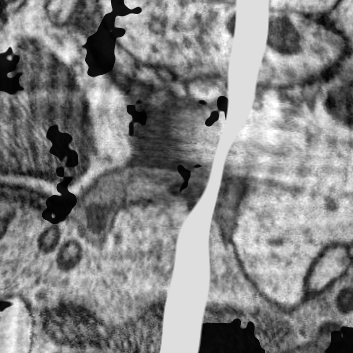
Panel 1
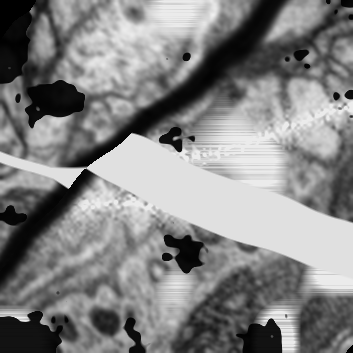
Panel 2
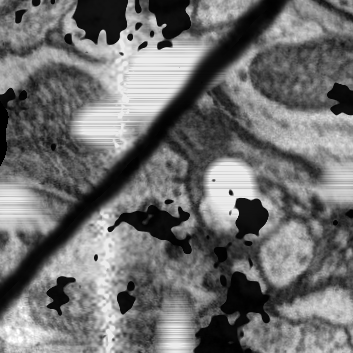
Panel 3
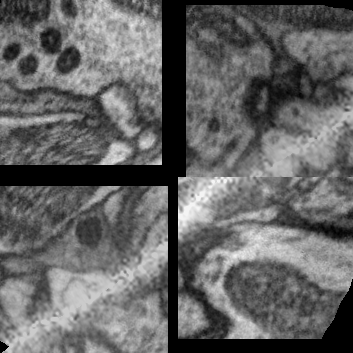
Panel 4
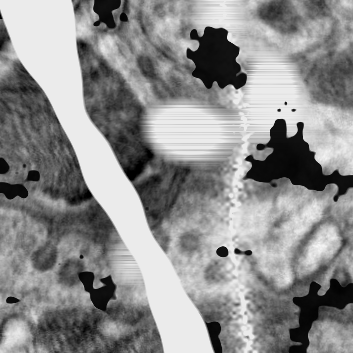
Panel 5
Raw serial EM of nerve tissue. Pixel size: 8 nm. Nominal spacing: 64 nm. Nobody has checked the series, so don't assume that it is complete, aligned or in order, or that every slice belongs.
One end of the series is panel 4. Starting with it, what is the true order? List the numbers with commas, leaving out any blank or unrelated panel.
4, 3, 2, 5, 1

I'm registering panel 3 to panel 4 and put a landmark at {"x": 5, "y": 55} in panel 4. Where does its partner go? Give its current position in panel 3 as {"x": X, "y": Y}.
{"x": 3, "y": 231}

